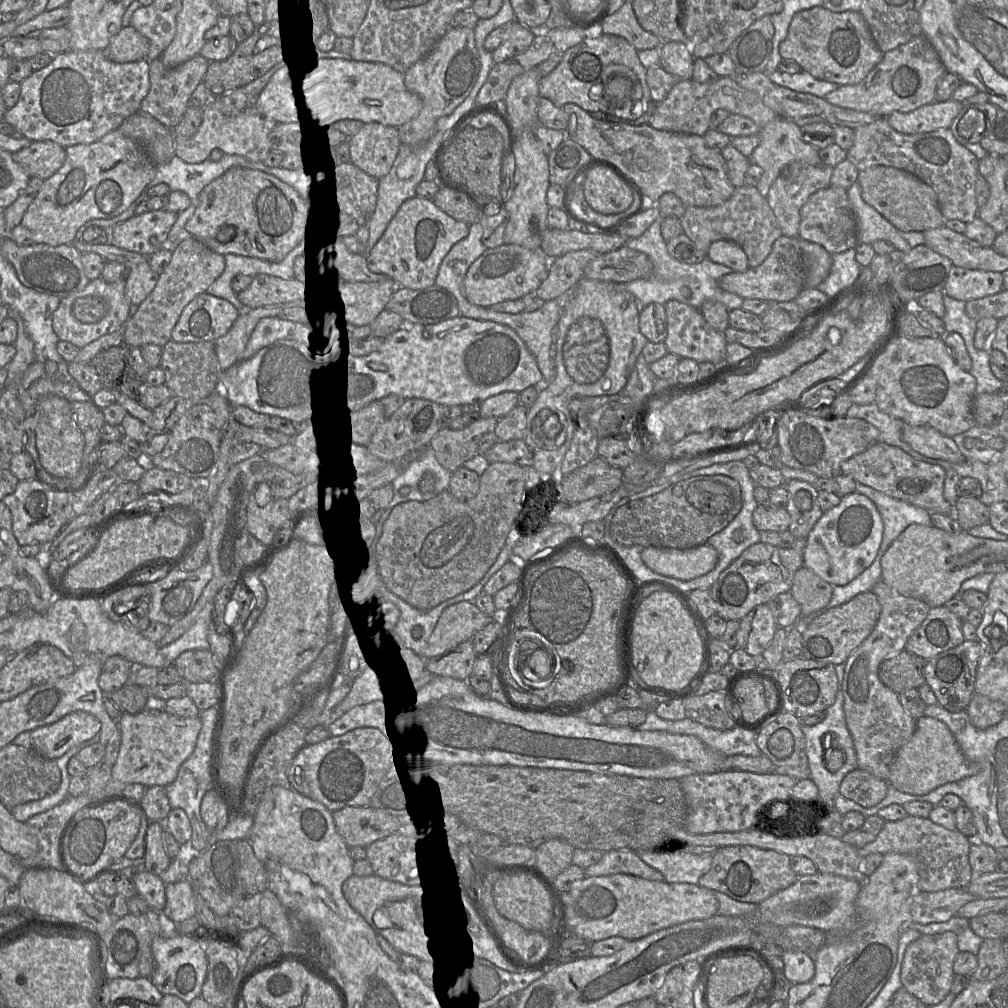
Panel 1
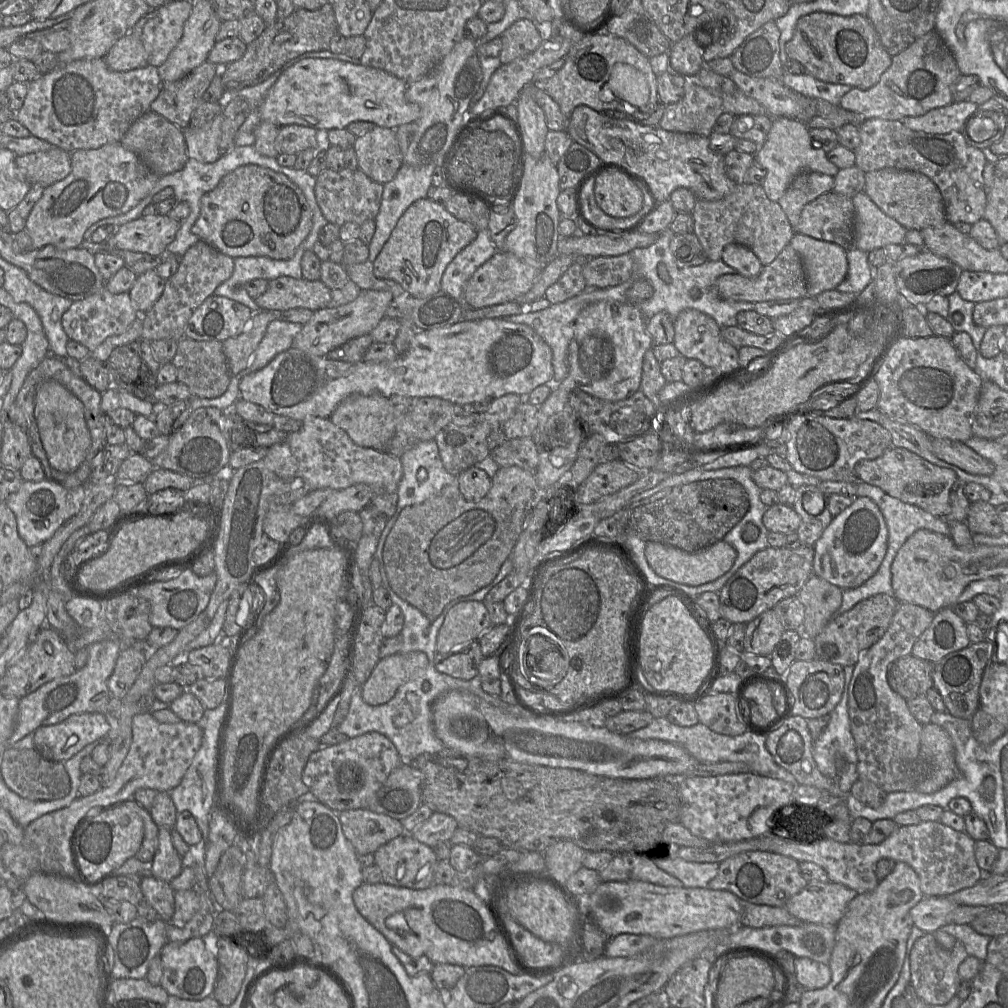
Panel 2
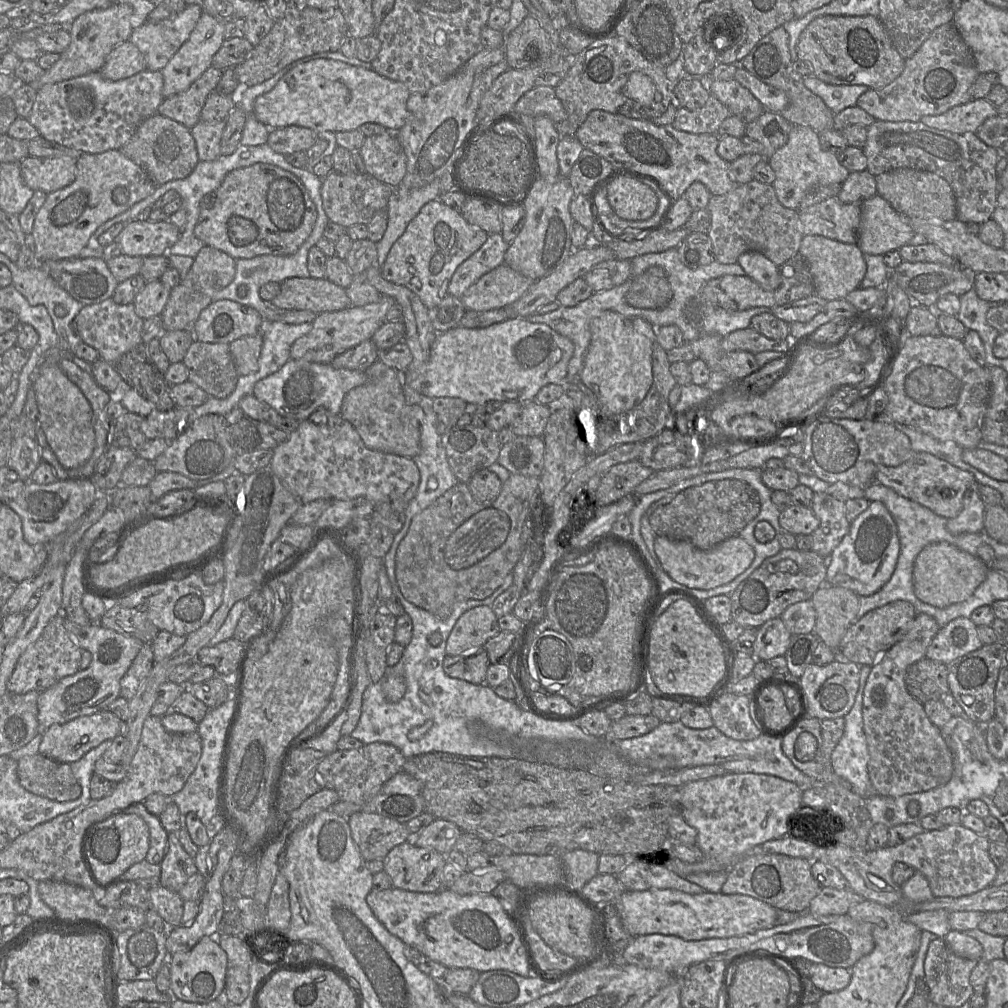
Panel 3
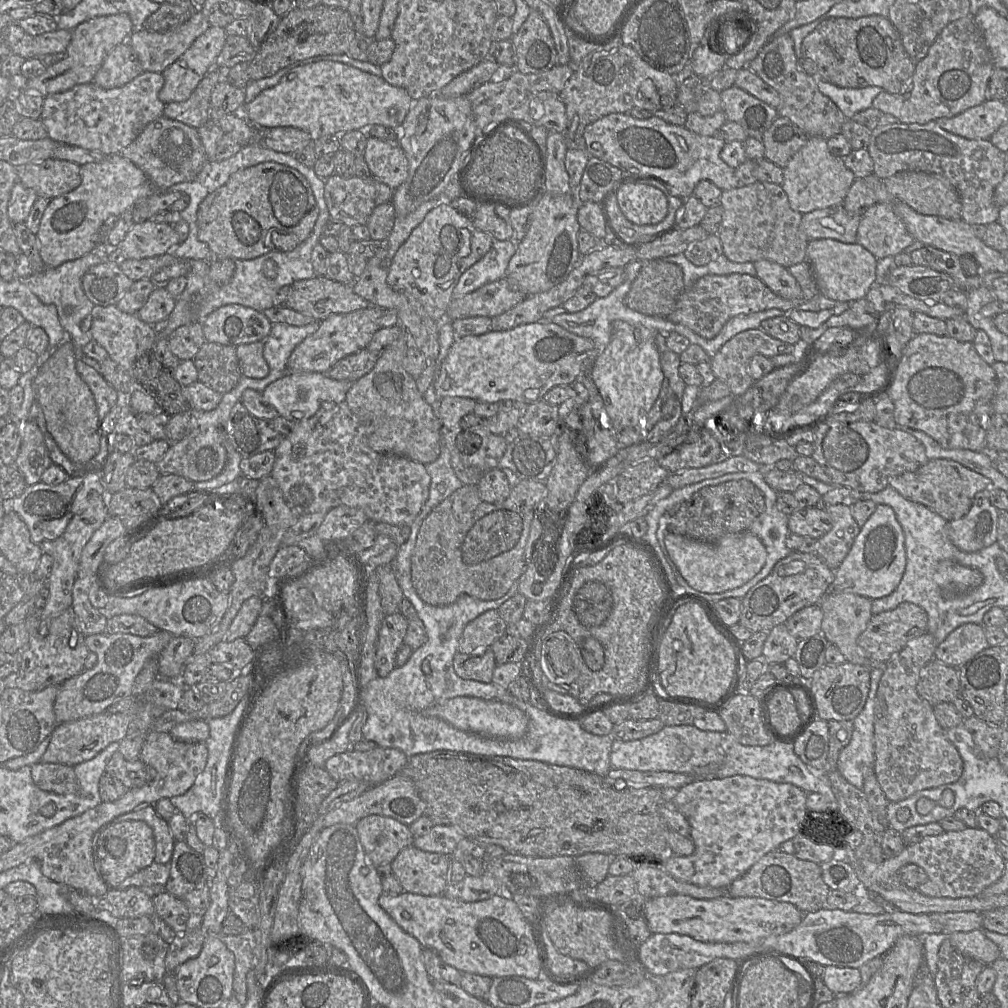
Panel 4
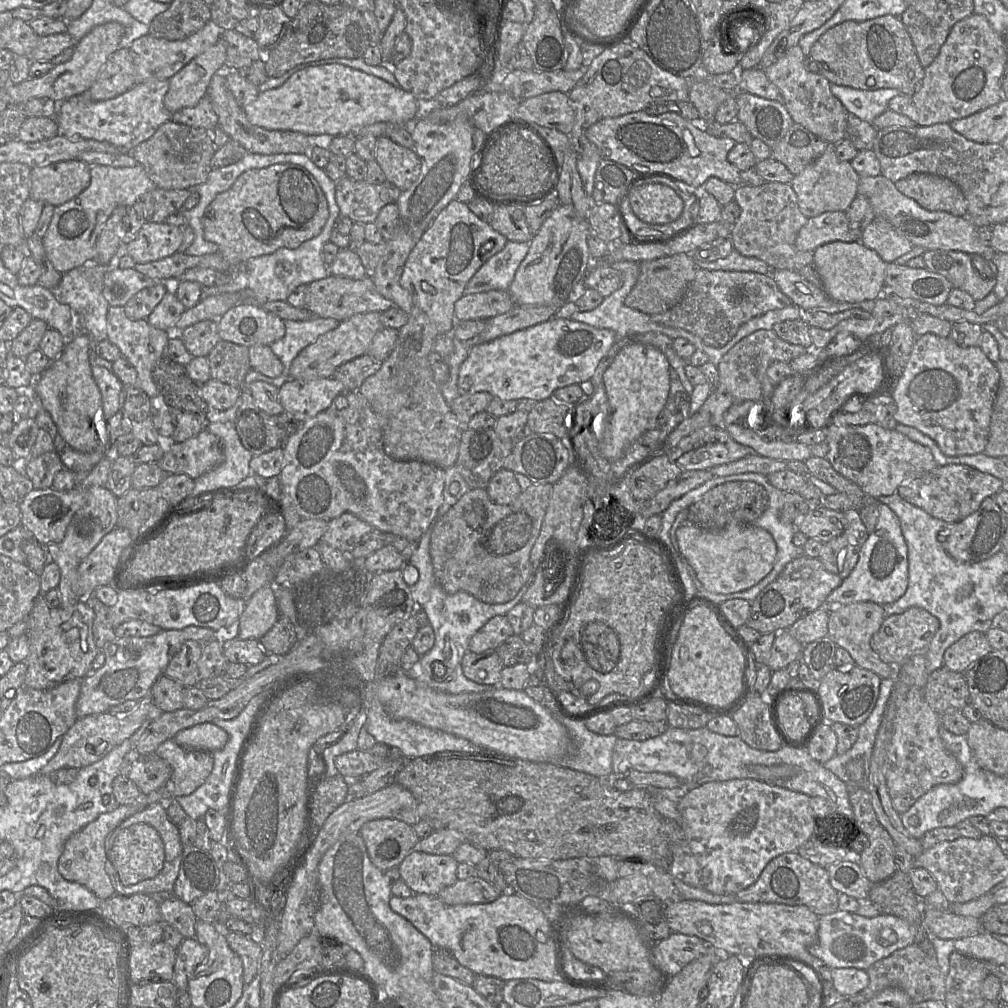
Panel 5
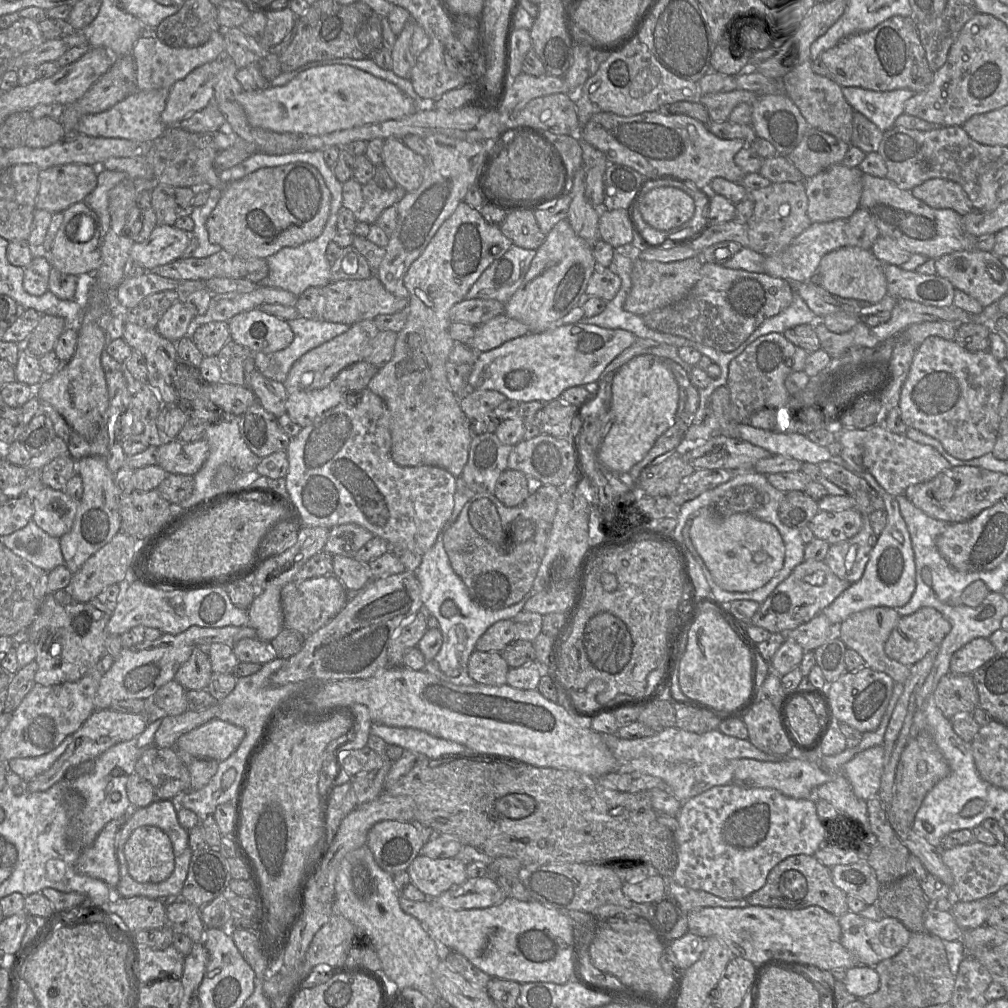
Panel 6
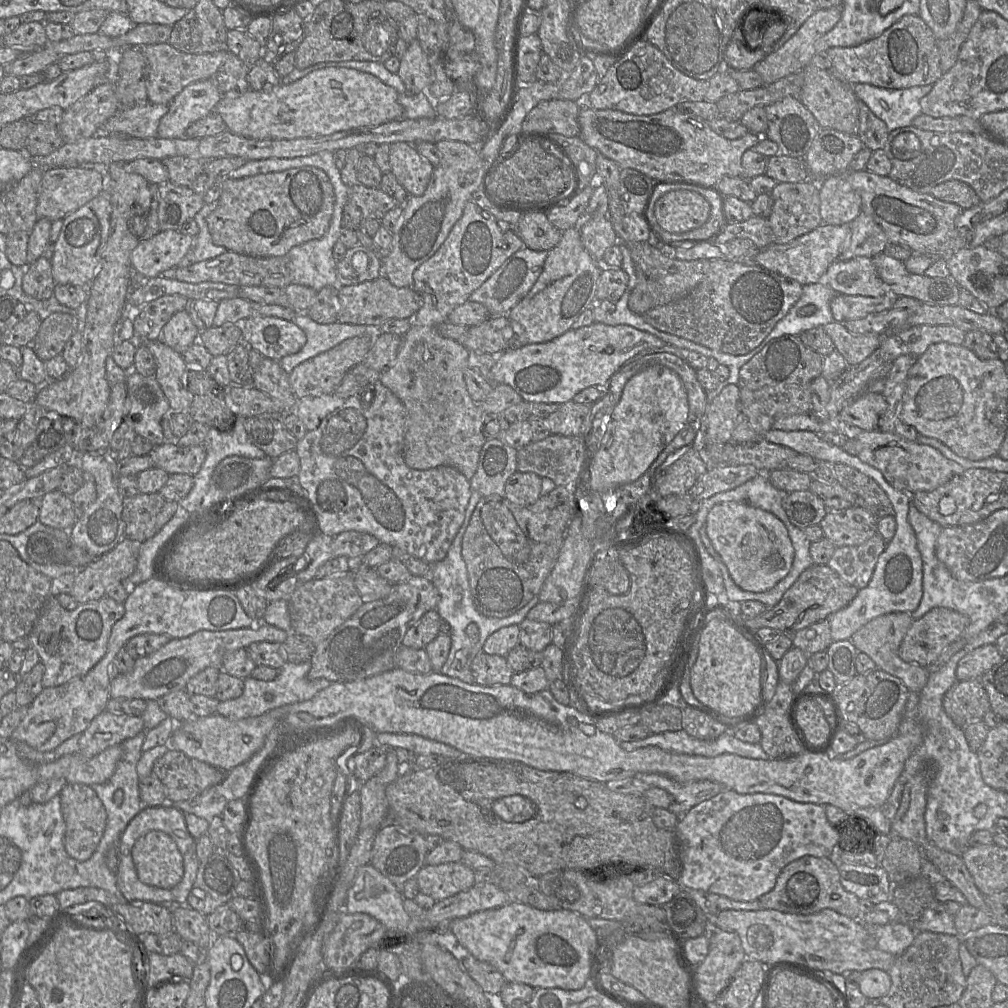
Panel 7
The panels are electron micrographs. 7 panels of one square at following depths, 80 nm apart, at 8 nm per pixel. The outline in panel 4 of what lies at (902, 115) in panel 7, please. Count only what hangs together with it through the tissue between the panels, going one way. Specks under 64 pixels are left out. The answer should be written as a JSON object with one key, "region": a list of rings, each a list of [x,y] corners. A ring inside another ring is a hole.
{"region":[[[822,79],[817,80],[817,86],[823,95],[837,105],[847,120],[856,113],[871,108],[874,98],[883,92],[882,88],[875,86],[858,89],[841,88]]]}

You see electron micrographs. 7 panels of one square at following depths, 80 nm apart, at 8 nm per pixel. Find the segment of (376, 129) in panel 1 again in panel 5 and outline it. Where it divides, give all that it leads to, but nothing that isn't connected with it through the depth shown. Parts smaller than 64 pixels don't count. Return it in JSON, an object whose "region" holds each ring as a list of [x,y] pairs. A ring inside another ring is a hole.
{"region":[[[385,136],[377,138],[374,160],[387,181],[401,191],[409,189],[421,171],[421,162],[414,150],[404,148]]]}

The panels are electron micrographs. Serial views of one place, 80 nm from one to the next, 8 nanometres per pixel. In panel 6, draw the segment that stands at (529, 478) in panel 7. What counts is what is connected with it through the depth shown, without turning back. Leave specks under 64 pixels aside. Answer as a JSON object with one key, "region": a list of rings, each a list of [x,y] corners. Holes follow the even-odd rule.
{"region":[[[509,468],[500,474],[493,492],[500,502],[510,507],[520,505],[530,494],[526,475]]]}

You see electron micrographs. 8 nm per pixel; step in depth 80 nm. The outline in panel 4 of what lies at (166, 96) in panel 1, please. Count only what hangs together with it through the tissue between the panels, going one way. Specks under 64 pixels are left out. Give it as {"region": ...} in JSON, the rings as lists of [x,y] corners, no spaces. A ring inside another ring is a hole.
{"region":[[[213,67],[186,101],[165,104],[164,116],[196,129],[202,127],[210,120],[211,93],[224,79],[224,72],[225,70]]]}

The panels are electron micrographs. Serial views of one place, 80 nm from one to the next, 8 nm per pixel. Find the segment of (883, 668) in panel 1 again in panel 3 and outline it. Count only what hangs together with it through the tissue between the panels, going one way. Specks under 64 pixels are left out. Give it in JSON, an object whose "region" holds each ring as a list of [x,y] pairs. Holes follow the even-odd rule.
{"region":[[[924,657],[908,667],[905,683],[908,693],[921,704],[940,700],[949,693],[947,665]]]}

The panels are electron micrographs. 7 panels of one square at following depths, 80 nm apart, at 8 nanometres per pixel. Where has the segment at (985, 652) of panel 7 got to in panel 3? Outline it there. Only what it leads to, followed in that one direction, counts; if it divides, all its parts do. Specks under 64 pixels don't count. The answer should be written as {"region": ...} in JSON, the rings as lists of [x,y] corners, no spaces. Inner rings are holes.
{"region":[[[957,618],[939,628],[927,648],[925,658],[947,665],[982,647],[976,626],[969,618]]]}

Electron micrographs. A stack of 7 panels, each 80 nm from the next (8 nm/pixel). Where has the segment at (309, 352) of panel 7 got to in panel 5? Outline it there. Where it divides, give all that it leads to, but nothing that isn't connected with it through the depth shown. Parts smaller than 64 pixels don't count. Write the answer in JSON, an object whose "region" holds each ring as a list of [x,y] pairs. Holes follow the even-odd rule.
{"region":[[[314,316],[306,321],[283,320],[283,322],[285,324],[285,335],[269,345],[272,352],[282,363],[281,374],[278,377],[271,378],[250,370],[244,378],[243,385],[263,381],[280,388],[289,379],[291,364],[300,351],[315,342],[321,335],[335,329],[340,321]]]}

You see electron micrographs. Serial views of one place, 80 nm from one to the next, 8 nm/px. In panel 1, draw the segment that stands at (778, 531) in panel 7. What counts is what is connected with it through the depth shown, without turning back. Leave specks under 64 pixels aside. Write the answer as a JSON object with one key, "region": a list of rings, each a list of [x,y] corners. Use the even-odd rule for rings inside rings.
{"region":[[[708,544],[689,549],[649,546],[643,548],[641,559],[655,573],[679,580],[692,580],[716,566],[718,553]]]}

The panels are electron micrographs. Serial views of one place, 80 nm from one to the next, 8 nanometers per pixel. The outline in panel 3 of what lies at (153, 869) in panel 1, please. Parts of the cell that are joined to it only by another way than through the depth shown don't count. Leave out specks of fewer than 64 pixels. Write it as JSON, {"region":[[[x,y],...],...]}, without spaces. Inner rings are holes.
{"region":[[[168,833],[166,854],[160,866],[160,884],[175,892],[198,872],[194,858],[185,851],[176,833]]]}

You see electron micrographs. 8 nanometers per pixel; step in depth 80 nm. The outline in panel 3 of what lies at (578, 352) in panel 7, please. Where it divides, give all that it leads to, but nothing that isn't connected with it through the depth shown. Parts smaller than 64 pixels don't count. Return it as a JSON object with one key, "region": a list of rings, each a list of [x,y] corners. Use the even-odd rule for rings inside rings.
{"region":[[[506,319],[486,328],[454,327],[438,333],[430,351],[421,393],[429,398],[456,397],[467,403],[528,403],[547,384],[567,381],[573,342],[548,325]]]}

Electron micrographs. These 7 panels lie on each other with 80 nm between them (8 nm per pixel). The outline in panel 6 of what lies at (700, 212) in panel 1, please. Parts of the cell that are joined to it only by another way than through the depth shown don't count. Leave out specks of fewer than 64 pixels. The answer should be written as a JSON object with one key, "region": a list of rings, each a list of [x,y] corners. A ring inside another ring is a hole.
{"region":[[[803,181],[771,183],[765,188],[748,191],[747,199],[754,203],[753,215],[747,221],[749,226],[747,248],[764,256],[781,252],[812,224],[807,214],[808,198]]]}

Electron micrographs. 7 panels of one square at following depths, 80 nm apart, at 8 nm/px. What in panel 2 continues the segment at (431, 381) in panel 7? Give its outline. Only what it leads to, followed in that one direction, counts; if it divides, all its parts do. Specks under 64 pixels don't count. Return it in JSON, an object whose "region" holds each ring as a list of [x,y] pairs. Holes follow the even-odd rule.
{"region":[[[428,198],[413,202],[399,218],[388,240],[373,261],[378,278],[390,279],[411,296],[423,298],[441,289],[442,275],[447,265],[477,237],[476,229],[449,213],[443,204]],[[355,394],[344,399],[329,418],[336,426],[344,430],[355,444],[378,451],[386,451],[401,414],[387,397],[380,394]]]}

